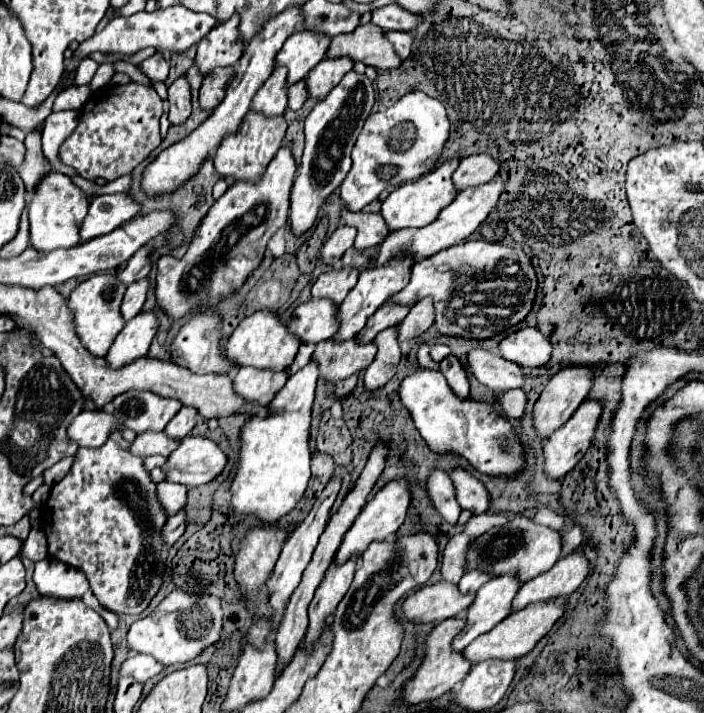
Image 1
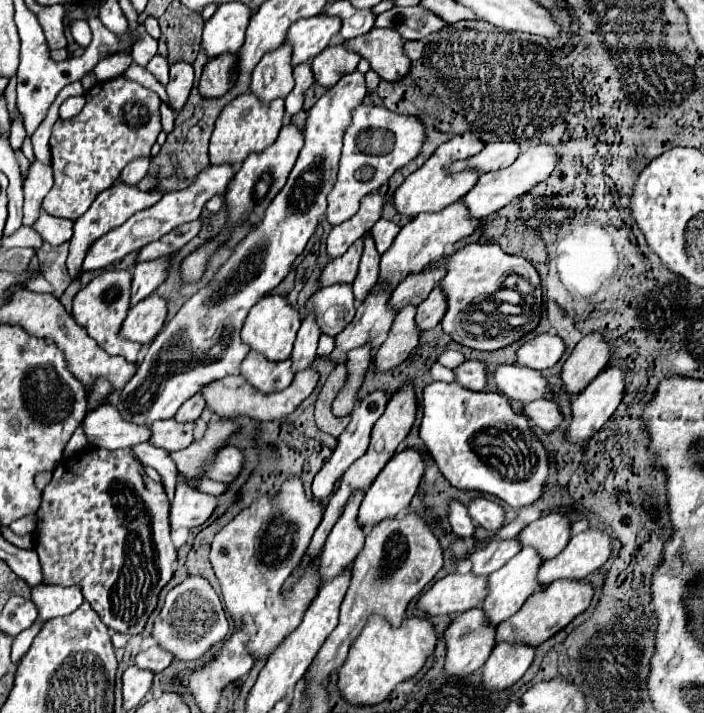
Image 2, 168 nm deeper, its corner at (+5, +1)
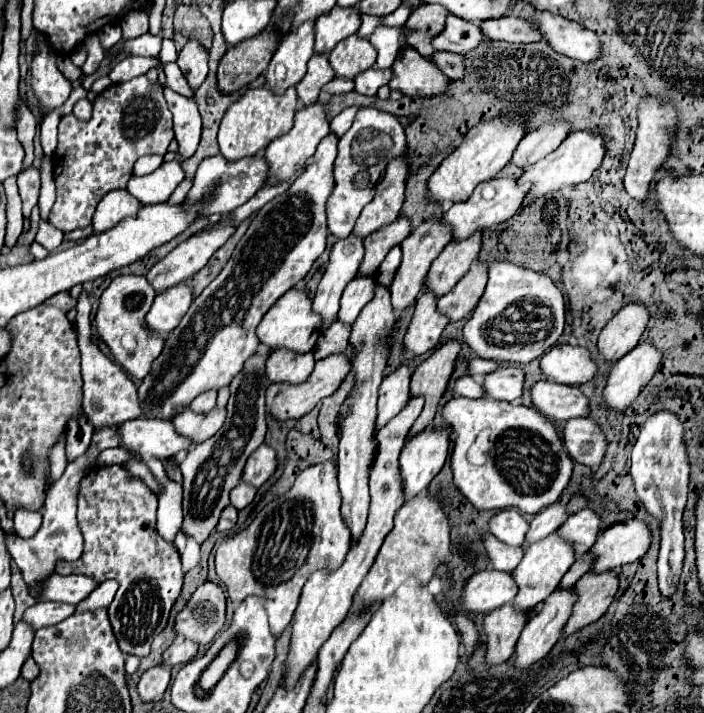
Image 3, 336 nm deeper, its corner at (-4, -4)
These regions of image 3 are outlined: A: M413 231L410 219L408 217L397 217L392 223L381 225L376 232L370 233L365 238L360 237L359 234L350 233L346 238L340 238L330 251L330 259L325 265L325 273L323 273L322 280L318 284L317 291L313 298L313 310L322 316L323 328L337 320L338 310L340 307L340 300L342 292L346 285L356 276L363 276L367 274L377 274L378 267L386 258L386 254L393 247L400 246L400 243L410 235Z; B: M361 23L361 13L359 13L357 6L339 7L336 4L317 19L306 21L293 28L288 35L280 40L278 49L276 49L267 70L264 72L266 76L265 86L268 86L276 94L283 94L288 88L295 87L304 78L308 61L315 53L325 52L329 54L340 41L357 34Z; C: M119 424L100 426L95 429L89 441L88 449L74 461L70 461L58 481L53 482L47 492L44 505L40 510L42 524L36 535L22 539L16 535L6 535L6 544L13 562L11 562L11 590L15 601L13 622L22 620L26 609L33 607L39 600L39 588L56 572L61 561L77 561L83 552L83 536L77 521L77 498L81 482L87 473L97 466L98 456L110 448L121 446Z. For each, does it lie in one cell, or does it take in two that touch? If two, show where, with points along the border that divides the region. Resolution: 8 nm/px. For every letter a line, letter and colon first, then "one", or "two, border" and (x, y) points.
A: two, border (364, 238), (362, 241), (364, 254), (357, 275)
B: two, border (315, 20), (314, 36), (315, 52)
C: two, border (13, 562), (19, 569), (28, 592), (37, 599)

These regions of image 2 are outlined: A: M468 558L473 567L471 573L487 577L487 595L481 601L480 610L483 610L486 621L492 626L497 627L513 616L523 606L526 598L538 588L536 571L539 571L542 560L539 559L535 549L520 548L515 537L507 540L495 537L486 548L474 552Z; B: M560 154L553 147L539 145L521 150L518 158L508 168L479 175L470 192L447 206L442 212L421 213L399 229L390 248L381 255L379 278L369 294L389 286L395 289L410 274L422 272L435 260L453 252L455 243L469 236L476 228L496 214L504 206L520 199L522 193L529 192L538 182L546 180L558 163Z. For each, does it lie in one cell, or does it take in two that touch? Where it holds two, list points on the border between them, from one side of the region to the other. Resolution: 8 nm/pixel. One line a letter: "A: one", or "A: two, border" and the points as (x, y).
A: two, border (522, 548), (504, 564), (487, 577)
B: two, border (460, 199), (467, 210), (467, 214), (471, 218), (482, 221)

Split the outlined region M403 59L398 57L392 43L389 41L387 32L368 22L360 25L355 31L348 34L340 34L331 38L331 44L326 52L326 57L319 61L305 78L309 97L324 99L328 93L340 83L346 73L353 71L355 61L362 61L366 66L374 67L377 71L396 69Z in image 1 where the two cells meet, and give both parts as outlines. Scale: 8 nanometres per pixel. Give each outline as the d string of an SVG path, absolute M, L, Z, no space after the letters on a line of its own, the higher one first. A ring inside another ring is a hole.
M371 22L360 25L352 33L332 37L326 57L362 61L377 71L396 69L403 60L396 54L387 32Z
M346 57L328 58L319 61L305 78L309 97L324 99L340 83L346 73L353 71L355 61Z

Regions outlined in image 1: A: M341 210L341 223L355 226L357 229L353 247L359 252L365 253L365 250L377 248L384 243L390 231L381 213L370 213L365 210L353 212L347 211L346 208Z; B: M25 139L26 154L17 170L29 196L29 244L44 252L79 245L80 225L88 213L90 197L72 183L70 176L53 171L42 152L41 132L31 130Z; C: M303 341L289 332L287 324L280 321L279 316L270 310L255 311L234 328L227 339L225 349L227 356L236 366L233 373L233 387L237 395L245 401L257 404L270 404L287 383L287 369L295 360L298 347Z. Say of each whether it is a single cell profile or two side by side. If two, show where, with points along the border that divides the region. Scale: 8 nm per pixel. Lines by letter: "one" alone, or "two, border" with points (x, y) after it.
A: one
B: two, border (53, 171), (50, 171), (37, 184), (29, 196)
C: two, border (236, 369), (240, 366), (251, 365), (257, 368), (269, 368), (272, 371), (285, 372)

